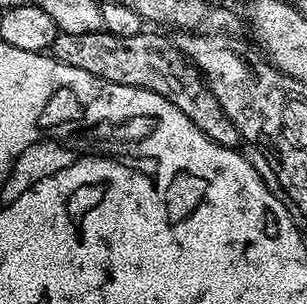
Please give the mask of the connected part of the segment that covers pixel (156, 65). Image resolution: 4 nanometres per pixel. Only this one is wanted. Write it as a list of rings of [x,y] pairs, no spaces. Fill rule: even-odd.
[[[141,31],[138,35],[114,35],[113,33],[87,33],[86,35],[70,35],[69,33],[57,32],[54,43],[50,50],[50,56],[58,63],[66,63],[66,67],[78,67],[78,71],[90,71],[90,75],[98,75],[98,79],[106,79],[110,83],[118,83],[126,87],[138,87],[139,89],[149,89],[154,91],[154,95],[162,95],[186,119],[190,119],[194,124],[207,135],[214,143],[218,143],[227,149],[236,149],[241,144],[242,138],[238,127],[222,111],[218,99],[210,91],[210,87],[205,83],[203,75],[194,67],[192,60],[176,46],[175,40],[171,36],[163,37],[163,32],[152,31],[148,33]]]

